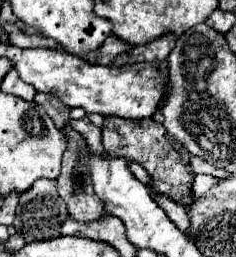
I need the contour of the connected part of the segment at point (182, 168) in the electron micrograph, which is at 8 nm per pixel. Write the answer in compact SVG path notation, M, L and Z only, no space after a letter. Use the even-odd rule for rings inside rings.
M104 117L102 143L110 155L126 157L128 161L140 163L152 175L154 191L164 193L182 205L188 205L194 201L194 197L190 195L190 187L194 179L194 173L190 169L190 153L184 147L180 151L180 147L168 137L166 129L160 123L152 119L130 121L130 119L118 119L118 117Z

